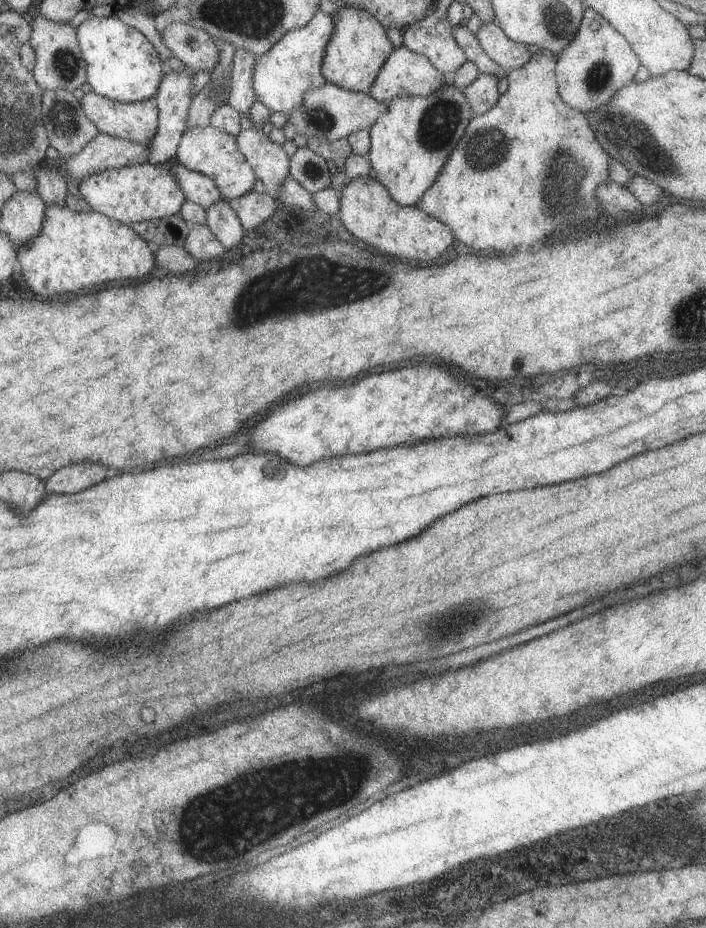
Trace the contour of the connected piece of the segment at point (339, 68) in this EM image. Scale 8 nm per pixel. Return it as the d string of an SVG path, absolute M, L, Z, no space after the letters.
M340 7L333 14L334 32L326 46L322 74L327 82L354 92L370 92L376 76L395 46L386 34L386 29L372 14L360 7Z

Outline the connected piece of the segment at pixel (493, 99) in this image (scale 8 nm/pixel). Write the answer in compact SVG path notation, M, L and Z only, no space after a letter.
M482 74L478 78L462 89L468 104L472 106L472 112L476 115L486 114L496 106L500 94L498 92L498 82L500 78L496 74Z

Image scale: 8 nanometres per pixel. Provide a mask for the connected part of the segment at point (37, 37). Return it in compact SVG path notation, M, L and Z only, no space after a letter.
M40 13L35 20L29 19L32 26L30 46L36 55L36 68L33 74L44 92L66 89L74 91L87 81L86 62L78 42L78 30L69 22L52 22Z

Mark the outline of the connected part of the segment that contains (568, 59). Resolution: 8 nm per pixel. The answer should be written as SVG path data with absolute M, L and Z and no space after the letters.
M590 7L585 9L576 38L558 56L558 94L570 108L587 114L610 102L616 90L630 84L641 65L628 40Z

